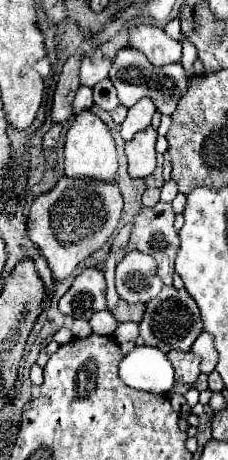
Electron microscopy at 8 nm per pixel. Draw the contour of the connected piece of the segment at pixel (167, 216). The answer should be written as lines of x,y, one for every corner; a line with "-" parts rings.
158,202
152,208
142,208
134,218
130,244
150,254
158,262
158,276
164,284
172,284
174,260
180,248
178,232
174,230
174,210
170,202

